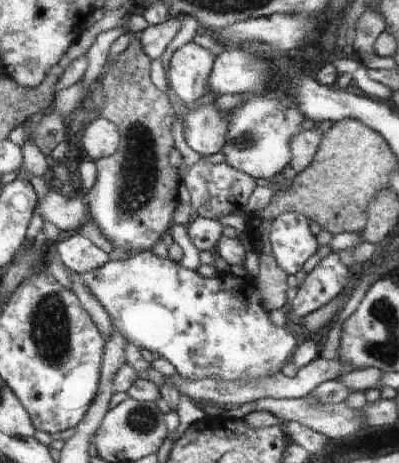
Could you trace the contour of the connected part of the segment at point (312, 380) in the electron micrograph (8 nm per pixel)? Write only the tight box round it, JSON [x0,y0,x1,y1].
[136,356,360,414]

